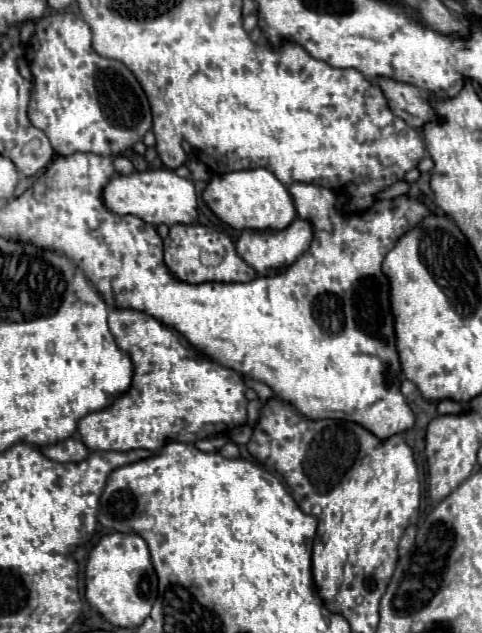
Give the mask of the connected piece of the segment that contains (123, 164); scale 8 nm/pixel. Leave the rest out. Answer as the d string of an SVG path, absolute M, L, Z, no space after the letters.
M118 155L118 157L114 157L114 169L116 169L120 175L130 175L130 173L134 171L134 165L132 165L132 161L130 161L128 157Z

